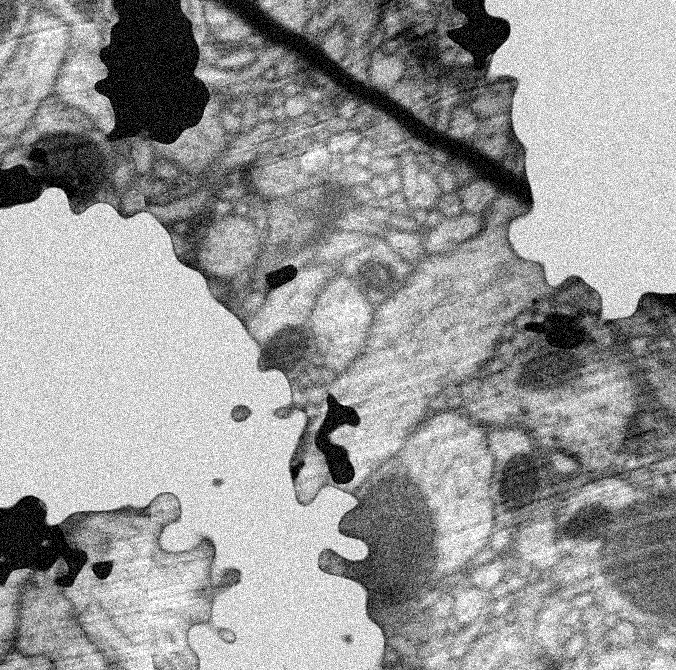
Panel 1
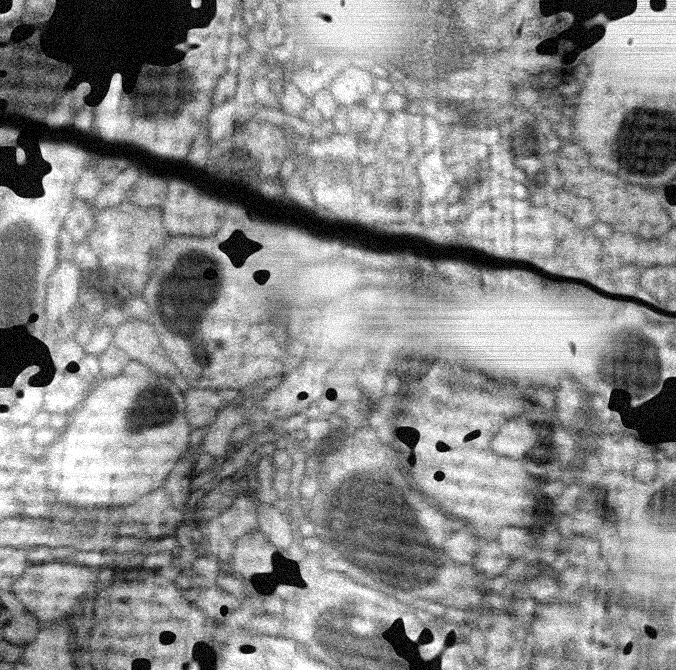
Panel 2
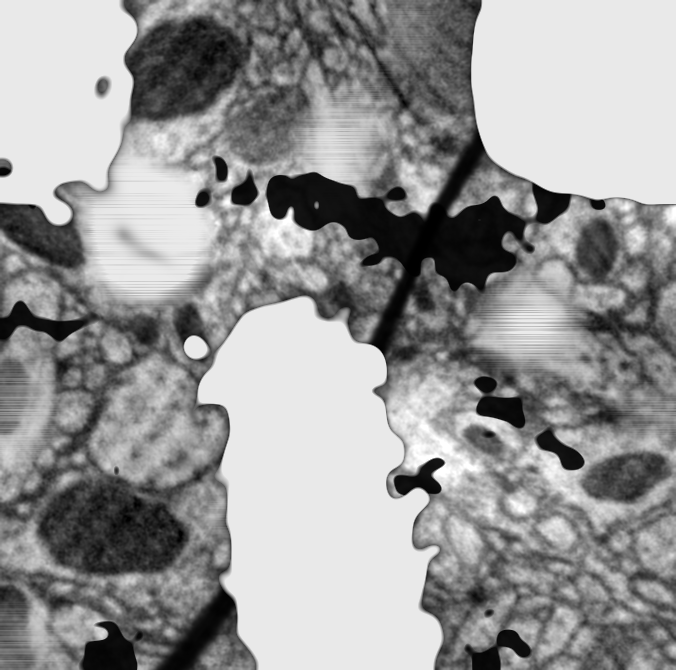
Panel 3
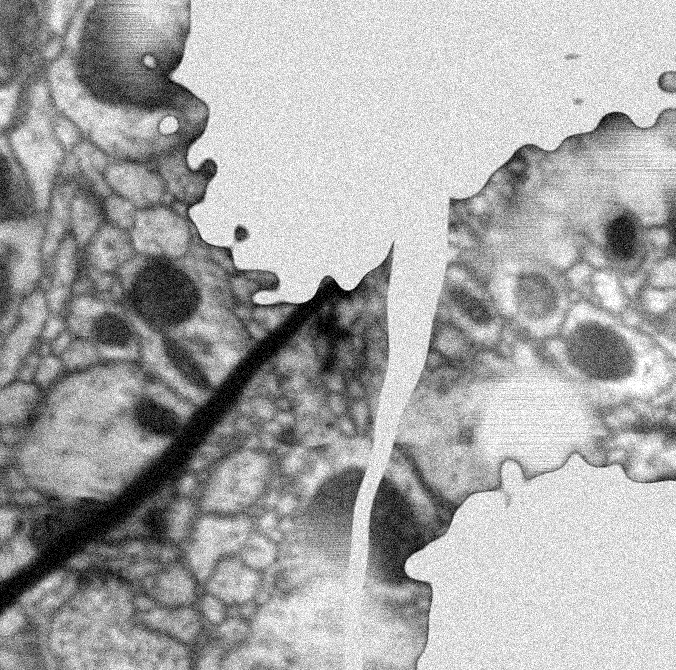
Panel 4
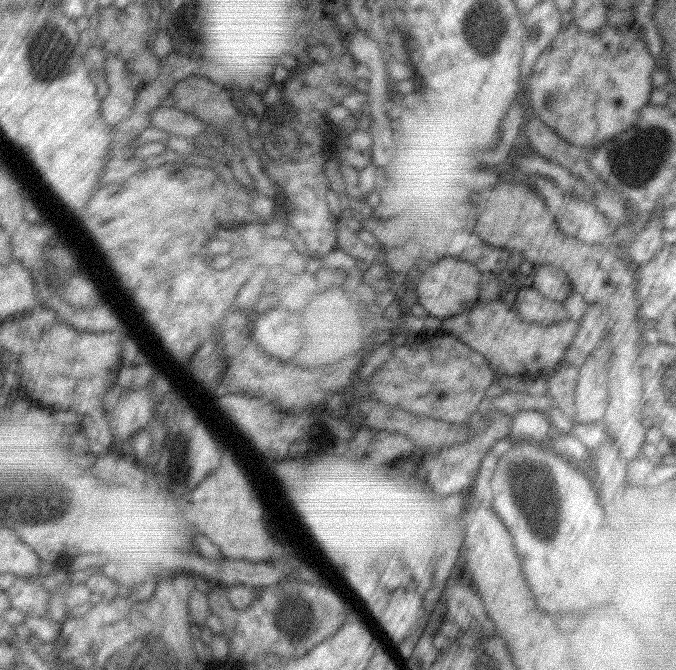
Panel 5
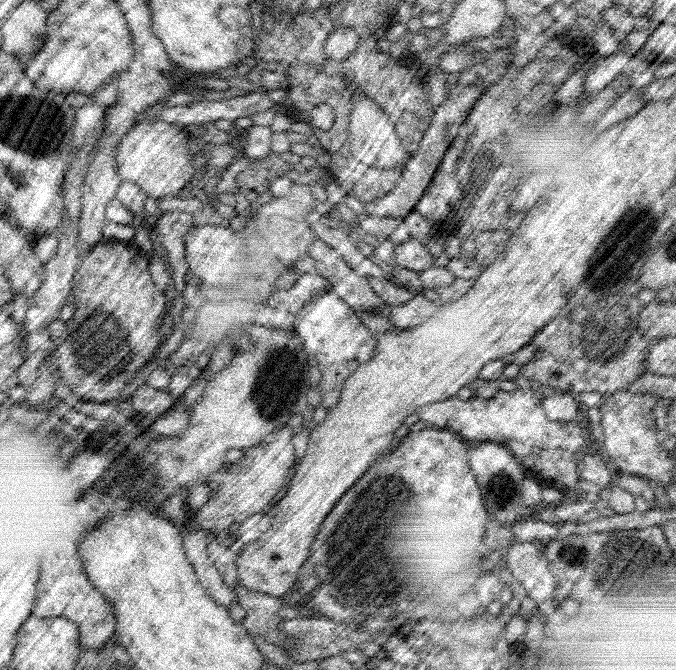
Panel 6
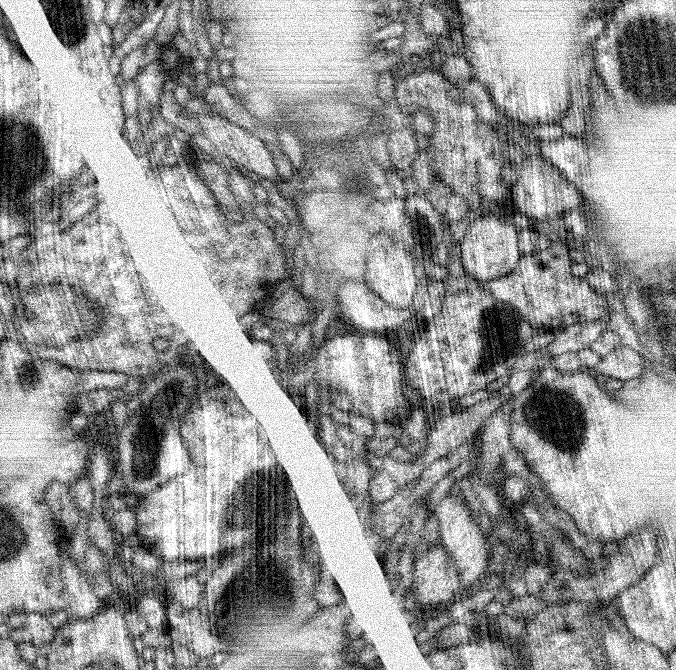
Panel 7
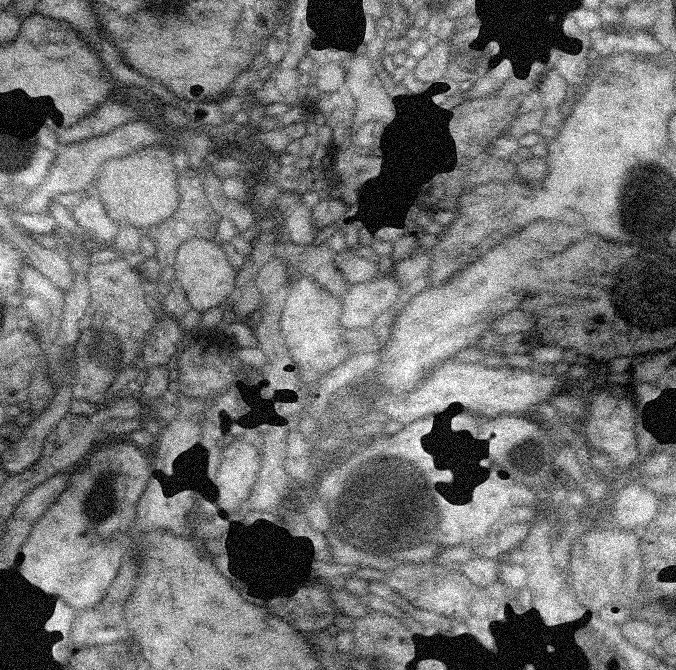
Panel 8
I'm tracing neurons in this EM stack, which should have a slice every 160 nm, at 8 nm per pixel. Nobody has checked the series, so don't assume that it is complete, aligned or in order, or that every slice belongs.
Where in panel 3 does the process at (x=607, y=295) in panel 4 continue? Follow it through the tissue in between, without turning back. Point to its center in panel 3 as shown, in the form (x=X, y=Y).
(x=555, y=274)

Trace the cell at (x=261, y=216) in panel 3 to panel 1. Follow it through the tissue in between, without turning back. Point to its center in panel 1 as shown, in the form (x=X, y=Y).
(x=341, y=321)

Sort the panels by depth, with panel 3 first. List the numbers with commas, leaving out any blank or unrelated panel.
3, 4, 2, 7, 5, 8, 6, 1

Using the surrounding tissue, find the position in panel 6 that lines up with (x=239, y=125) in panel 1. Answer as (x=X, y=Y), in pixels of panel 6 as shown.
(x=219, y=144)

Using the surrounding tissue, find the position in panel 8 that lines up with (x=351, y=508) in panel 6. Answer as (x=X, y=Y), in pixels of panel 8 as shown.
(x=349, y=495)

